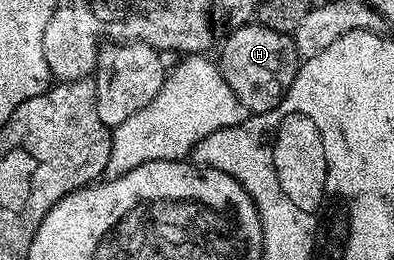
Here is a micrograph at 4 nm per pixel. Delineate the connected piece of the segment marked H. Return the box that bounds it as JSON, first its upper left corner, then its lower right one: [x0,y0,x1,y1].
[219,23,299,114]

